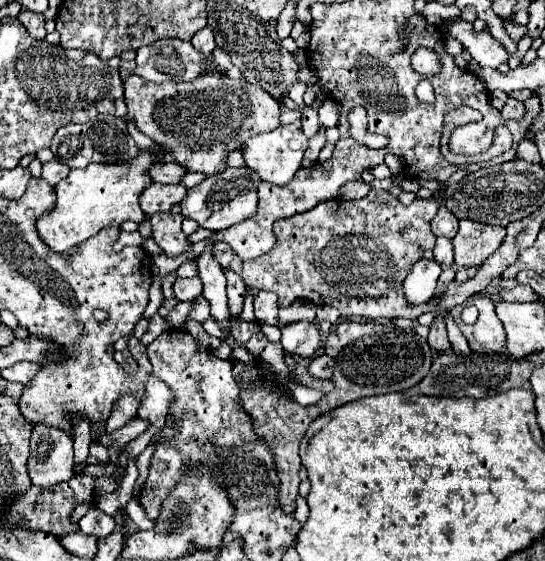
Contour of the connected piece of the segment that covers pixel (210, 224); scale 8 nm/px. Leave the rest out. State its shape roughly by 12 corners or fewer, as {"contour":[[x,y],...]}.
{"contour":[[227,168],[189,188],[181,214],[225,230],[257,212],[259,176]]}

